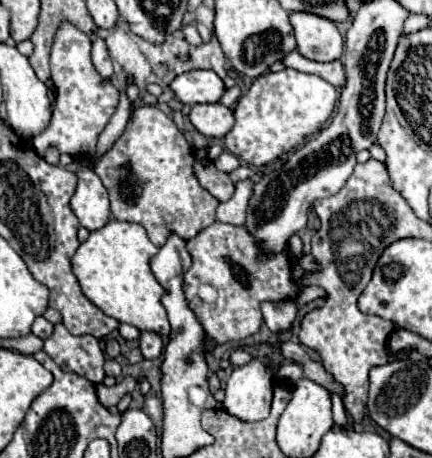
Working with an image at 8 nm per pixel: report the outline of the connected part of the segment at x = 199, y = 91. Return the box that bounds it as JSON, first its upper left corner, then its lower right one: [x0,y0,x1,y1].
[169,71,225,105]

